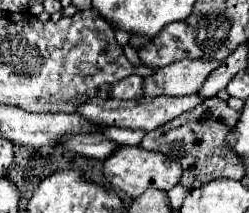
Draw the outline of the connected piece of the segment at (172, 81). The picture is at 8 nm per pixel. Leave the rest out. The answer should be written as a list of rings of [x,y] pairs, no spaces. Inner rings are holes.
[[[215,60],[173,62],[145,78],[145,96],[185,96],[201,90],[205,78],[219,66]]]

